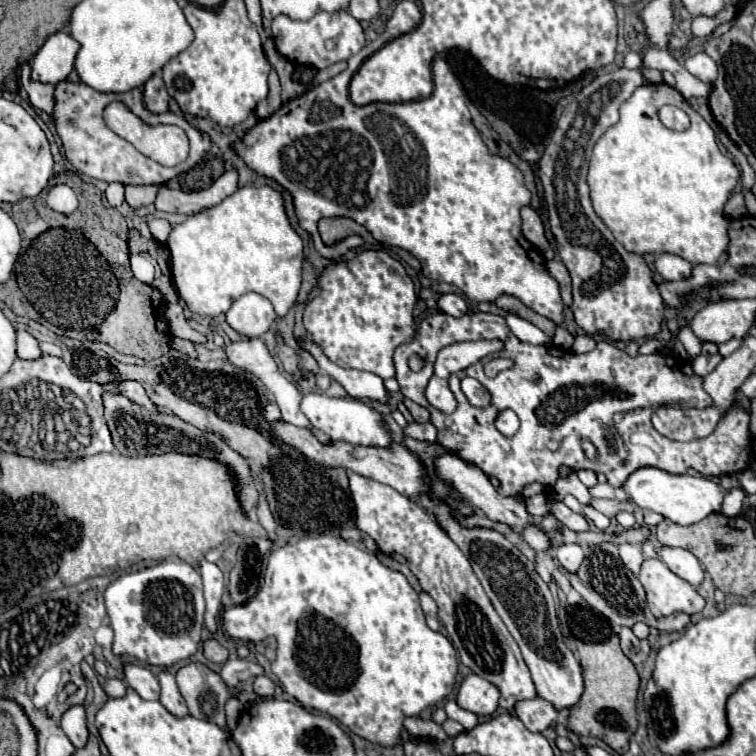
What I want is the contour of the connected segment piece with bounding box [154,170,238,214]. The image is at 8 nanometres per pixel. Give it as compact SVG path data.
M228 170L220 180L216 180L210 188L198 192L178 192L168 186L162 186L156 198L154 208L162 212L180 212L180 214L196 214L204 208L216 206L226 196L234 194L238 188L238 172Z

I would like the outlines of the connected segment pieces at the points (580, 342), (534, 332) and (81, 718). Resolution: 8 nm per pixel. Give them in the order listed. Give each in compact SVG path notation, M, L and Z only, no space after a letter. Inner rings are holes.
M582 334L582 336L576 336L572 350L574 350L576 354L582 354L582 352L586 352L586 350L592 350L594 346L596 346L594 338L592 338L592 336L588 336L588 334Z
M512 314L510 318L512 318L512 332L514 332L514 336L520 338L522 342L540 344L540 346L542 346L542 344L550 344L550 338L548 338L542 330L538 330L534 324L530 324L530 322L514 316L514 314Z
M82 704L78 706L70 706L64 714L62 714L62 730L66 732L66 736L70 738L70 742L76 748L86 746L88 740L88 728L86 728L86 708Z

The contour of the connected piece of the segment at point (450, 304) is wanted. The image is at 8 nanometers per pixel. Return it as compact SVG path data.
M452 292L440 296L438 306L444 314L450 314L450 316L464 316L468 312L468 304L464 302L464 298L458 294L452 294Z

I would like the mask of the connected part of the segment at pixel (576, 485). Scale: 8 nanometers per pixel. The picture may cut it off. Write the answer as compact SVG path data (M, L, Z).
M570 472L566 478L564 478L564 482L556 482L556 486L554 486L554 496L560 500L562 496L566 496L566 494L572 494L578 502L582 502L582 504L588 504L590 502L590 492L588 492L588 488L578 480L578 474L576 472Z

